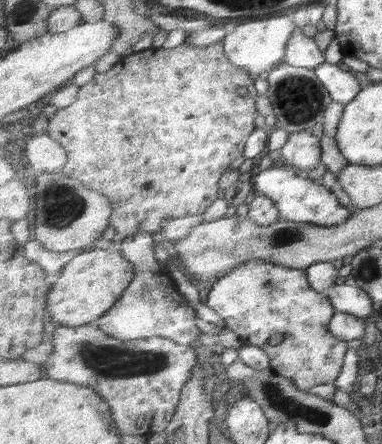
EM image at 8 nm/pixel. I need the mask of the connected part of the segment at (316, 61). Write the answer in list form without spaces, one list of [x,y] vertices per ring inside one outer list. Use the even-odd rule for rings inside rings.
[[[297,28],[288,45],[286,61],[298,68],[316,69],[319,64],[325,63],[325,54],[319,49],[319,43],[309,37],[303,28]]]

